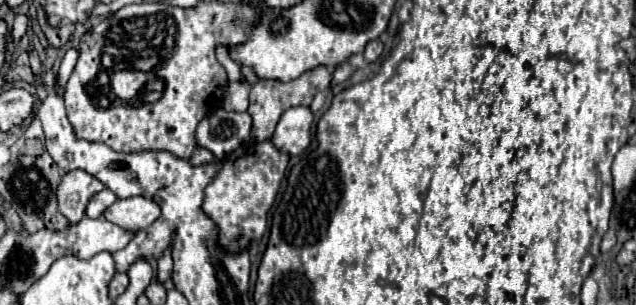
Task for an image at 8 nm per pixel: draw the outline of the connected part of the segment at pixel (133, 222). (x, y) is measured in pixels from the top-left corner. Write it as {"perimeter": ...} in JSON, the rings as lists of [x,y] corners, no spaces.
{"perimeter":[[[133,196],[133,198],[117,200],[113,206],[105,210],[103,218],[125,230],[139,232],[149,224],[153,224],[159,218],[159,214],[161,214],[161,208],[157,202],[143,196]]]}

